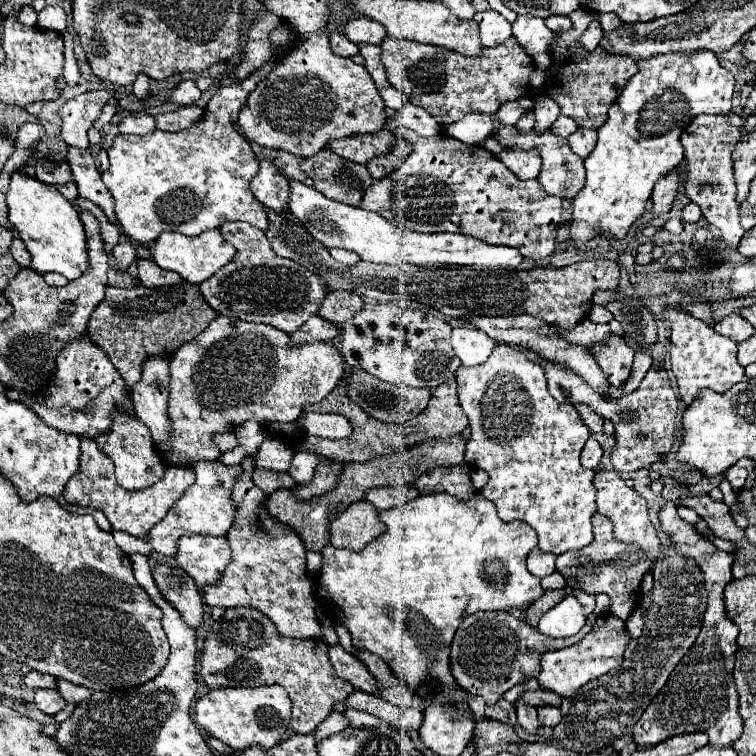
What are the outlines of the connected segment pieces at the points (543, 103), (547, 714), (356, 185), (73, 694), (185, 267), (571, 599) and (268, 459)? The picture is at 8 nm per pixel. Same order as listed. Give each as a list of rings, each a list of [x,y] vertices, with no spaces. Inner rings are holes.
[[[536,97],[536,105],[532,111],[536,115],[536,131],[550,129],[560,117],[560,107],[556,107],[556,101],[548,101],[548,97]]]
[[[538,707],[538,719],[542,727],[556,727],[562,719],[558,707]]]
[[[330,149],[302,159],[300,169],[314,181],[314,187],[322,195],[354,207],[360,205],[364,191],[374,183],[366,165],[346,161]]]
[[[56,679],[56,691],[66,699],[66,703],[74,703],[74,705],[90,697],[90,689],[72,685],[70,681],[64,681],[64,679]]]
[[[218,229],[204,231],[196,237],[188,237],[182,233],[162,233],[152,247],[152,259],[156,261],[158,267],[162,267],[166,271],[174,271],[182,279],[186,279],[188,283],[194,283],[194,285],[200,285],[202,281],[210,279],[220,267],[224,267],[226,263],[230,263],[234,259],[234,253],[236,253],[236,249],[222,239]]]
[[[570,593],[540,619],[538,631],[548,637],[572,637],[586,623],[586,613],[578,599]]]
[[[266,437],[258,449],[258,467],[272,471],[286,471],[294,457],[294,449],[280,439]]]

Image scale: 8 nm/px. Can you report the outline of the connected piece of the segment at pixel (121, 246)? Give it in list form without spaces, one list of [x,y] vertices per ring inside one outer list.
[[[120,227],[120,241],[118,245],[114,247],[114,259],[118,261],[118,267],[124,271],[128,269],[128,265],[134,261],[136,257],[136,247],[132,243],[132,239],[128,239],[124,233],[122,233],[122,227]]]

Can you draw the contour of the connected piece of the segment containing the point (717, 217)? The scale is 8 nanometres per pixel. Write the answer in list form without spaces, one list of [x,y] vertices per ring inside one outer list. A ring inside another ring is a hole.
[[[736,113],[724,115],[696,115],[694,121],[684,129],[682,133],[682,145],[684,145],[684,157],[686,157],[686,179],[684,179],[684,193],[686,197],[696,203],[706,221],[720,229],[722,241],[728,243],[728,247],[736,249],[744,229],[740,225],[738,217],[738,203],[736,203],[736,183],[734,183],[734,167],[732,167],[732,151],[734,145],[742,137],[746,119],[742,119]]]

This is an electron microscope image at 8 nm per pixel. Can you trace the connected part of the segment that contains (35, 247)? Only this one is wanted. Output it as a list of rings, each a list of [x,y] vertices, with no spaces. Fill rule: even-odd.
[[[14,171],[10,177],[10,189],[6,193],[8,221],[22,237],[32,255],[30,269],[38,273],[54,271],[66,279],[76,279],[88,269],[86,233],[76,209],[58,193],[56,187],[28,177],[24,171]]]

